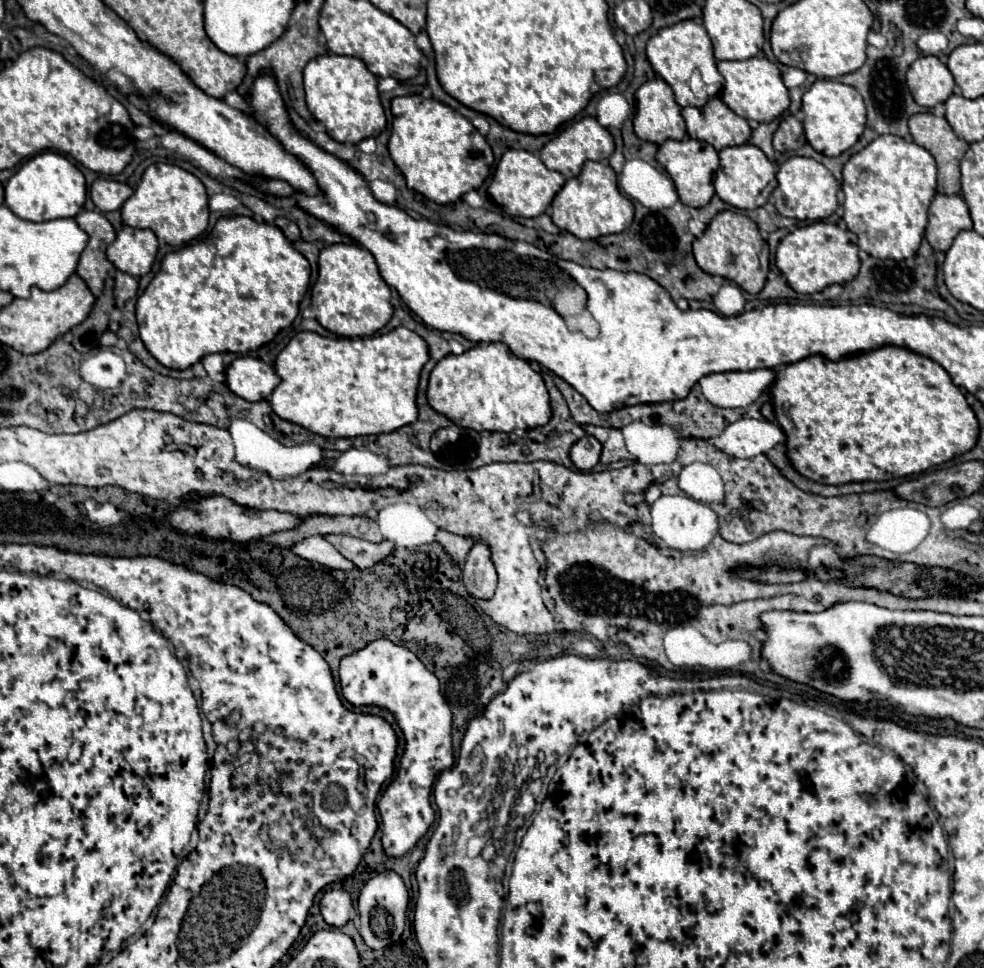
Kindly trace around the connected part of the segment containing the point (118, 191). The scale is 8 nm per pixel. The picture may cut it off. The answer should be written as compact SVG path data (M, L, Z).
M98 178L92 184L90 198L92 198L92 202L96 204L96 208L100 212L112 212L112 210L118 210L124 204L124 200L128 200L132 196L132 192L134 190L128 184L122 184L122 182L116 182L116 180Z

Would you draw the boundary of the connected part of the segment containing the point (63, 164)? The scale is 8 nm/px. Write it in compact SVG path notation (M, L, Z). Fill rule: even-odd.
M42 152L28 158L8 180L4 190L6 206L22 220L44 222L56 218L74 218L86 200L86 182L82 172L58 152Z

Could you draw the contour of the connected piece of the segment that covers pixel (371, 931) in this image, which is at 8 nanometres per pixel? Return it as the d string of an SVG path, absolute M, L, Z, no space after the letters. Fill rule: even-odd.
M380 872L374 878L370 878L358 896L358 916L360 916L358 932L364 938L364 944L374 950L380 950L398 942L406 922L406 908L408 908L408 892L402 878L396 872Z

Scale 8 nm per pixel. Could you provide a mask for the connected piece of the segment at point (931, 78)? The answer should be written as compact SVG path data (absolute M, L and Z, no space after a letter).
M920 56L906 72L906 86L914 102L932 108L954 92L954 78L936 56Z

